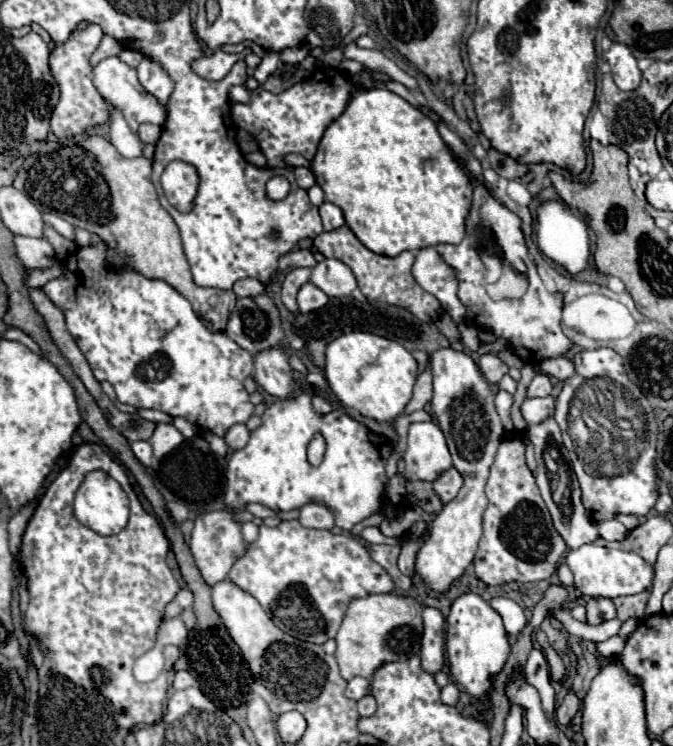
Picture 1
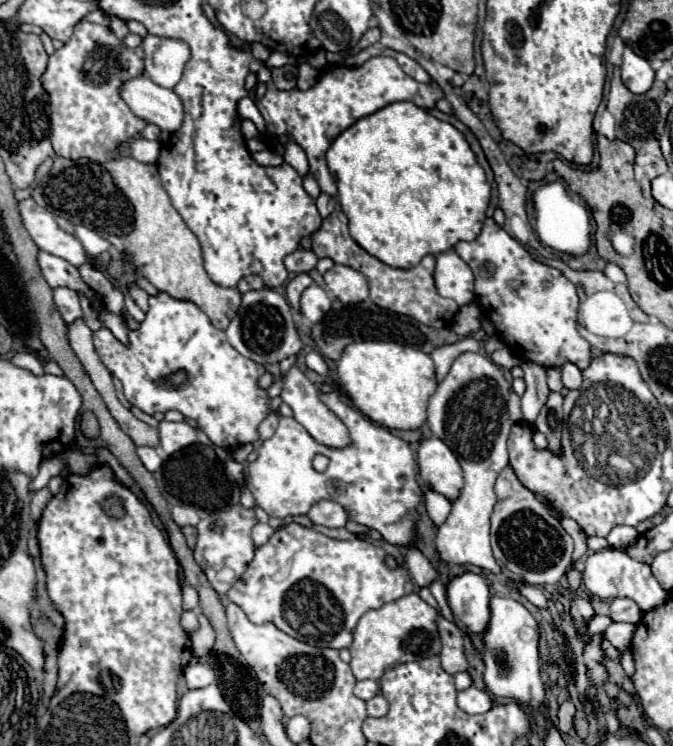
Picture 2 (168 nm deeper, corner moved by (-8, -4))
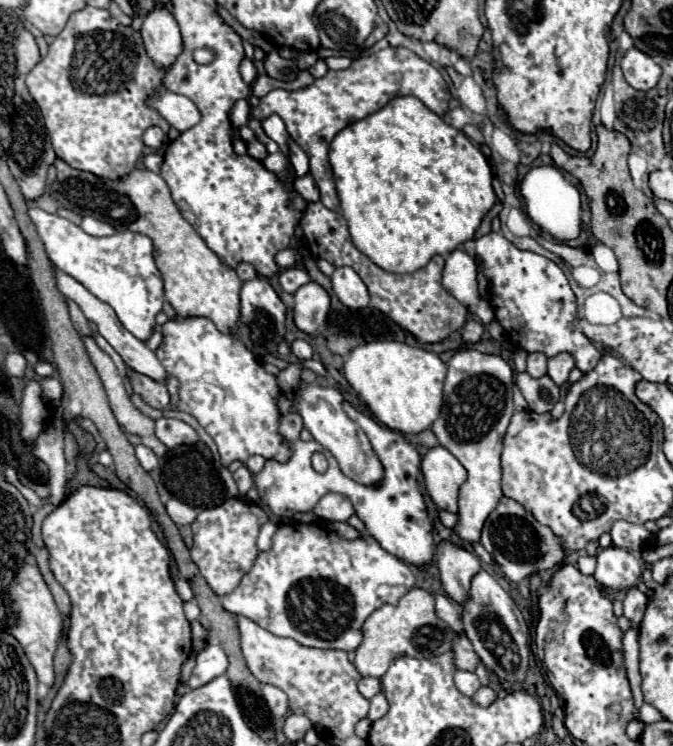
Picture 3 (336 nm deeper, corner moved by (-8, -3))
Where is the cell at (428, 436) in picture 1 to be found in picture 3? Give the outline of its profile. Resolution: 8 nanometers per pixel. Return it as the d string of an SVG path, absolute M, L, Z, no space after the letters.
M441 445L431 447L421 460L427 494L445 511L457 513L457 493L467 479L465 467Z

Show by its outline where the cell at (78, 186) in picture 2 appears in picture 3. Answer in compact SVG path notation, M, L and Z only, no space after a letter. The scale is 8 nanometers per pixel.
M63 159L55 161L57 179L51 185L51 195L59 207L75 209L79 215L97 215L117 231L135 231L153 241L155 263L163 277L165 299L173 305L179 317L201 315L215 323L221 333L235 335L239 319L241 281L237 273L223 265L219 257L205 245L197 231L183 219L175 207L167 183L161 175L135 167L129 175L109 181L97 179L93 173L71 169Z

